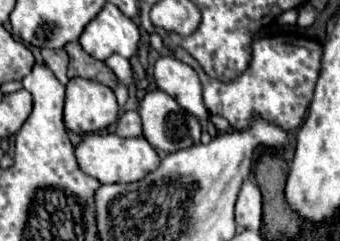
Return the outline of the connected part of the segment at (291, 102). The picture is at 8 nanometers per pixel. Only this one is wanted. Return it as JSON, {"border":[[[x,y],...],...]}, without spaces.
{"border":[[[273,36],[253,40],[253,58],[249,68],[233,82],[219,82],[203,72],[203,68],[189,56],[185,50],[175,50],[177,60],[189,64],[201,80],[203,100],[211,114],[219,114],[229,120],[231,128],[243,130],[249,126],[251,118],[257,114],[269,122],[285,126],[287,132],[293,132],[311,104],[315,82],[321,70],[323,46],[315,40],[303,36]]]}

